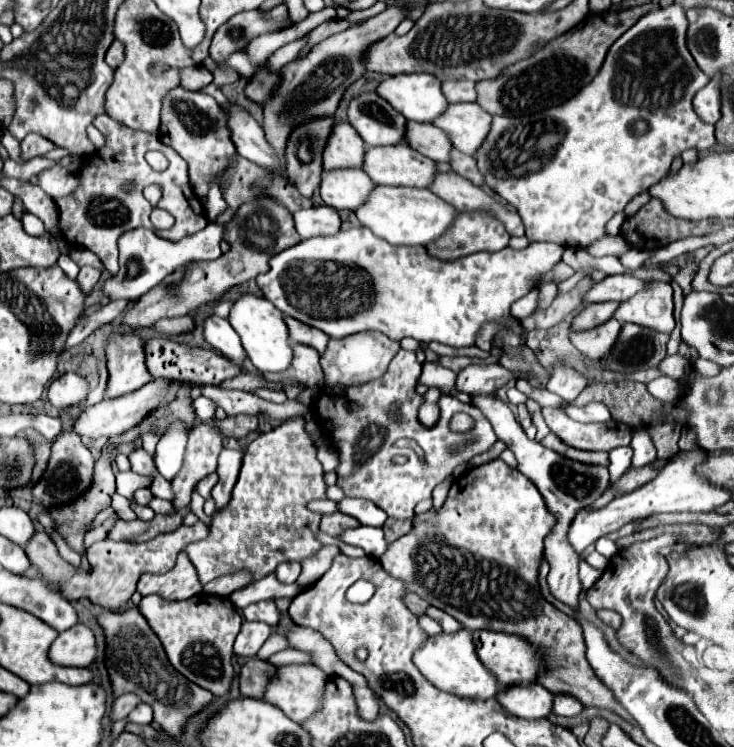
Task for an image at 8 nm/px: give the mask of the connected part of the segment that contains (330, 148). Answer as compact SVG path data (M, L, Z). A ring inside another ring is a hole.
M337 122L335 134L331 134L331 142L327 142L327 150L323 156L323 168L363 168L365 166L365 142L357 134L351 124Z

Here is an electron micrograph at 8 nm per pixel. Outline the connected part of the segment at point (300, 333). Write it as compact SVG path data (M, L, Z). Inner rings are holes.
M285 318L287 322L287 328L289 328L289 334L291 334L291 340L297 342L297 344L305 344L305 346L311 346L315 348L319 354L325 352L327 348L327 342L329 342L329 336L313 326L307 326L295 318Z

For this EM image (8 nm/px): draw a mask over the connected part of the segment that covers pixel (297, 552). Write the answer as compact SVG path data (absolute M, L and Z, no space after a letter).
M301 416L285 420L271 432L259 434L245 450L239 480L235 484L231 506L213 516L211 534L205 540L183 548L199 574L199 582L247 570L251 584L273 574L283 562L303 562L317 554L323 544L317 540L321 512L307 508L313 500L327 498L323 466L317 460L317 448L305 430Z

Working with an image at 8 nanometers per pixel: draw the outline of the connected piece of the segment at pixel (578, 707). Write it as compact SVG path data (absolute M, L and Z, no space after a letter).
M555 696L555 714L575 718L583 712L583 704L573 696Z

